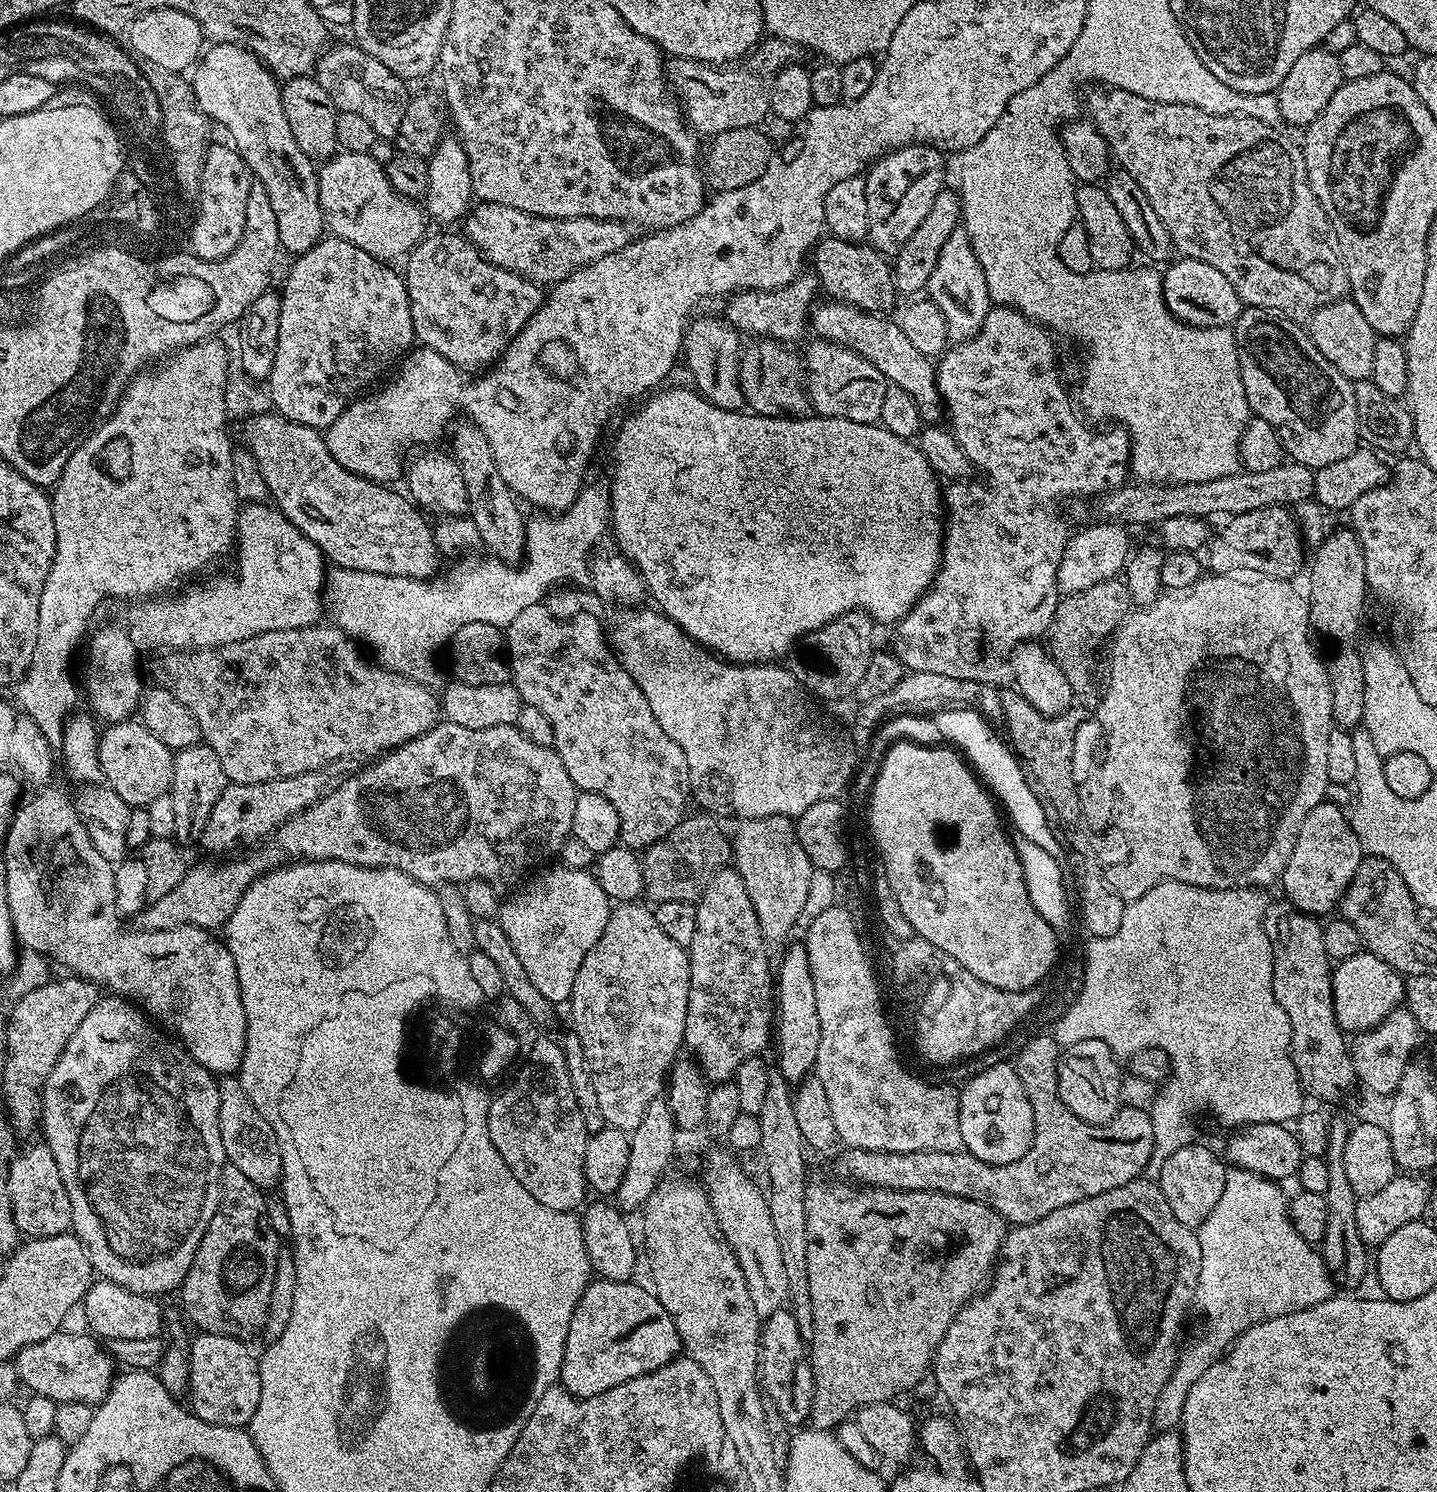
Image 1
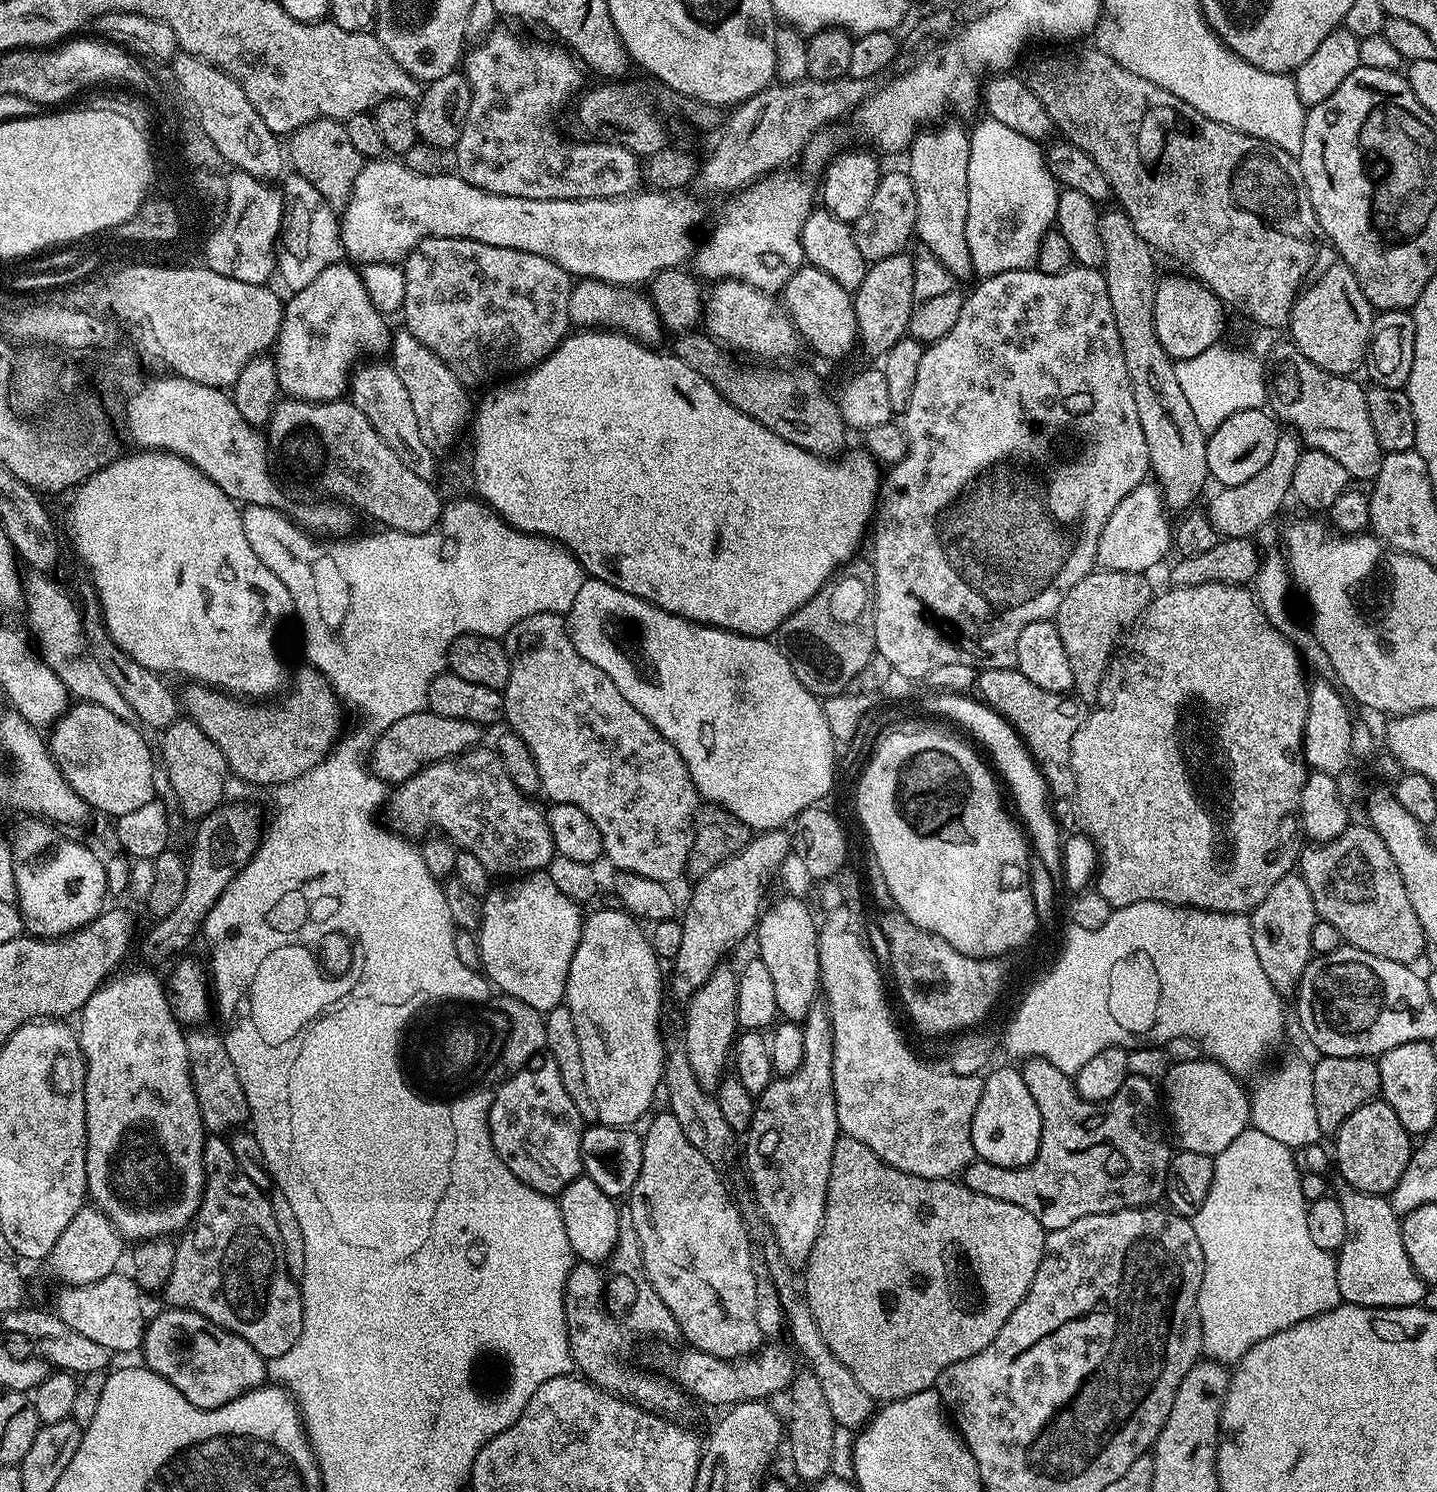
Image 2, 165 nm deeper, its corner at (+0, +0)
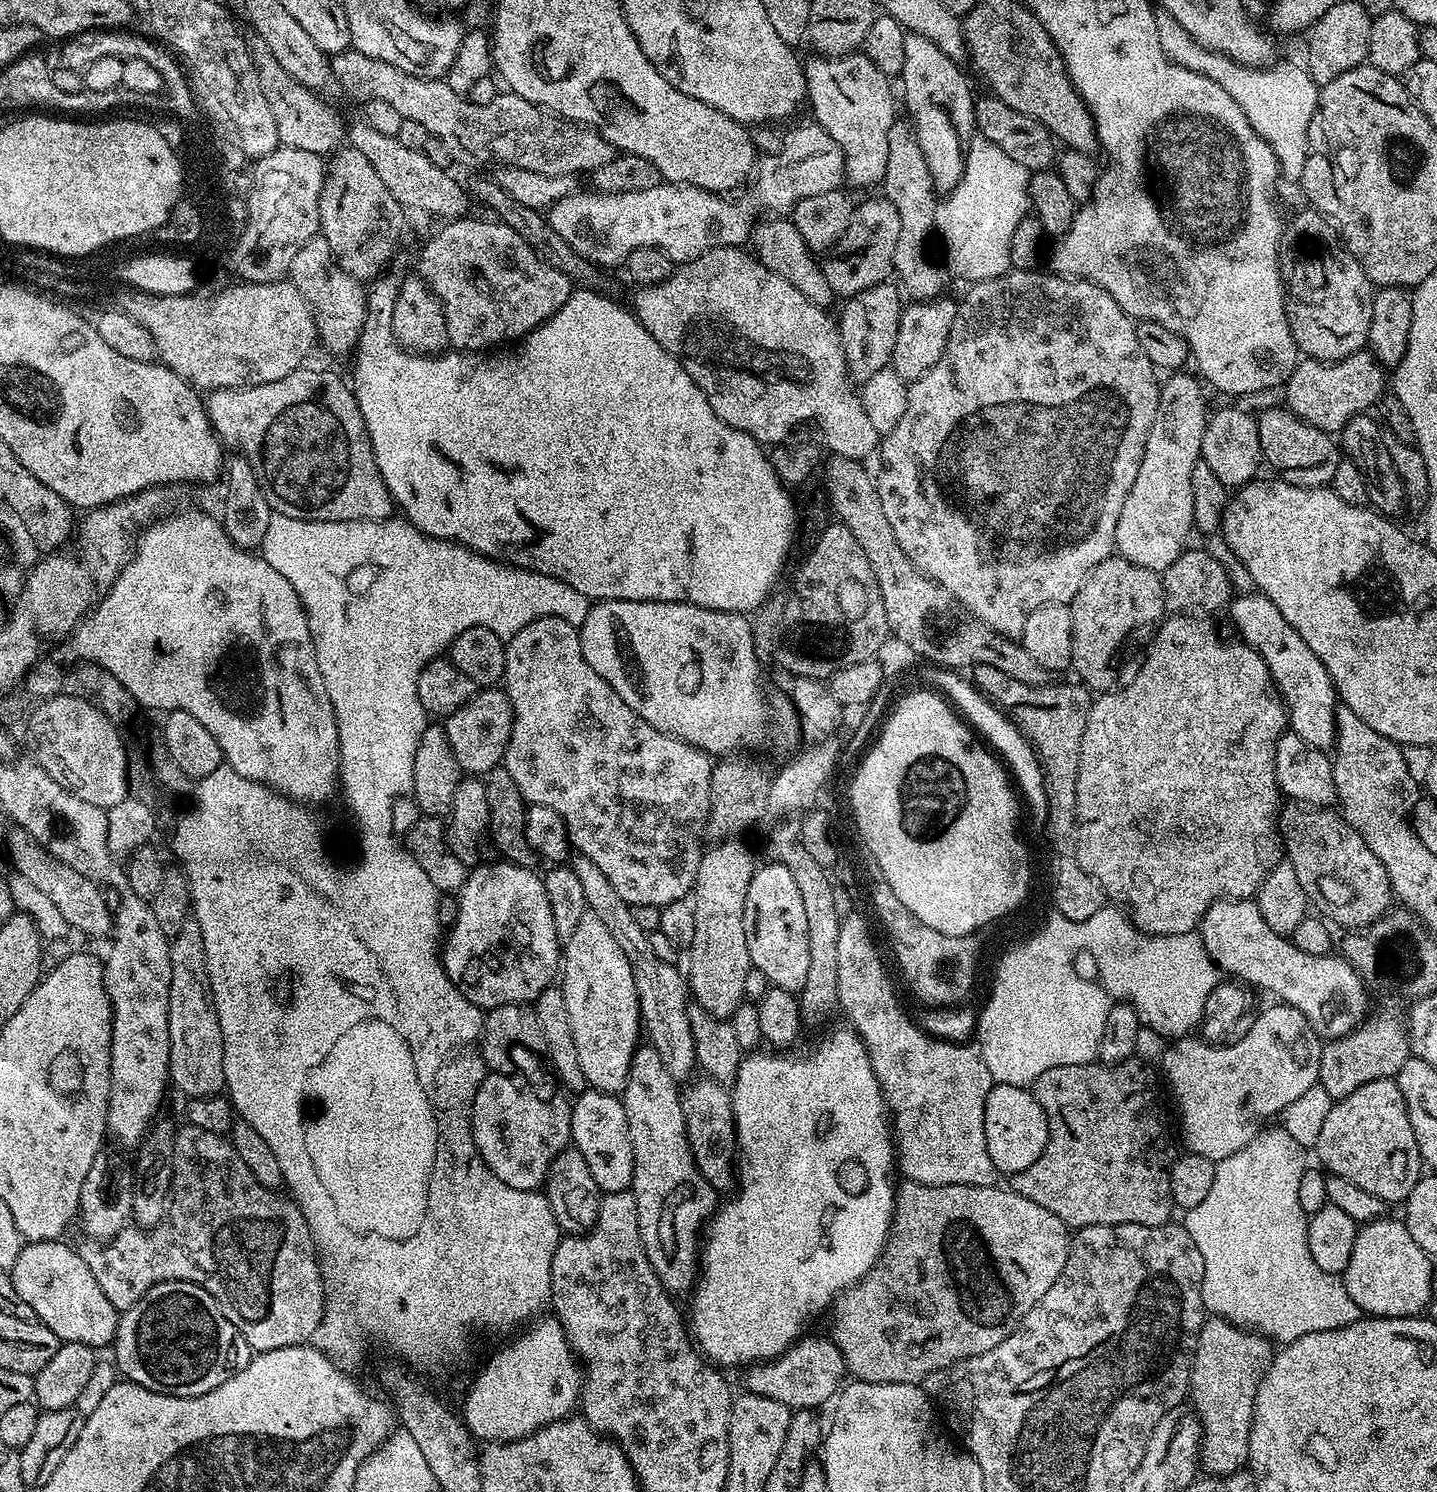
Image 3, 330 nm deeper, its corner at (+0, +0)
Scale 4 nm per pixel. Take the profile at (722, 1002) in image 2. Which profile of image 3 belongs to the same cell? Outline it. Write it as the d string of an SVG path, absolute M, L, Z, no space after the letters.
M721 839L701 855L694 889L694 942L686 952L686 979L691 999L721 1018L731 1018L734 1010L745 1003L746 974L753 967L750 950L746 950L744 903L758 860L742 841Z

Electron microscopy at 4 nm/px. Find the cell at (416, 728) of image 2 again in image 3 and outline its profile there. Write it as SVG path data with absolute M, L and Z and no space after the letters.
M495 687L477 691L471 700L452 713L443 721L443 728L449 738L449 744L453 748L454 757L458 760L461 773L464 774L486 774L492 768L501 767L506 746L510 742L512 733L512 707L508 701L508 695Z

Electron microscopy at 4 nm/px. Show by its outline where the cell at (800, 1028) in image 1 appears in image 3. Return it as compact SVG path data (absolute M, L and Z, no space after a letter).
M779 862L761 863L750 878L750 886L744 903L744 925L746 926L746 950L750 950L752 966L766 974L771 987L799 993L806 986L806 973L810 971L810 934L806 934L806 913L802 897L794 882L794 874Z

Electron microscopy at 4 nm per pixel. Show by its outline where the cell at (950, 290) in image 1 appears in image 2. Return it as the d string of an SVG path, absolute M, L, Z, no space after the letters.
M944 124L939 126L929 127L927 130L921 130L916 133L915 138L912 140L910 147L907 149L906 157L908 156L908 165L906 171L908 177L914 182L914 194L916 195L916 231L915 235L920 236L923 247L930 254L934 254L934 258L938 258L938 262L942 262L942 266L946 266L946 270L950 270L950 274L954 274L957 280L964 282L967 281L967 276L973 275L972 259L970 258L970 246L966 246L966 214L970 210L970 190L968 189L968 167L970 166L970 132L966 127L963 128L960 124Z

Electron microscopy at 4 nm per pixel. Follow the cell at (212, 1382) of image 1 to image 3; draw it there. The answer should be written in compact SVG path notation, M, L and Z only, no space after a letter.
M163 1280L155 1284L142 1299L123 1309L116 1339L114 1363L119 1375L127 1383L137 1384L146 1390L161 1392L167 1396L201 1396L234 1378L252 1361L252 1348L242 1334L224 1317L217 1300L202 1286L185 1280Z

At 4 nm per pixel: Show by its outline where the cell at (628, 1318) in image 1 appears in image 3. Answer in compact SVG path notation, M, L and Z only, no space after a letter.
M827 1335L807 1336L797 1340L775 1360L751 1365L747 1369L747 1391L762 1398L774 1398L774 1402L782 1402L782 1406L793 1410L798 1408L820 1410L828 1399L829 1403L845 1383L844 1358L836 1343Z

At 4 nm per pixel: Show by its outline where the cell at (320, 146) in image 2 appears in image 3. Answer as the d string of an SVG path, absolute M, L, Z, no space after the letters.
M351 146L339 149L327 161L320 195L319 235L330 242L336 261L356 280L372 282L385 271L396 252L406 209L399 204L364 154Z

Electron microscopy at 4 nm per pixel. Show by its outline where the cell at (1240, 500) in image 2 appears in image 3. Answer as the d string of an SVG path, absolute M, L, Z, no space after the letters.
M1368 350L1331 362L1304 358L1288 375L1283 392L1288 399L1286 407L1289 412L1310 426L1336 434L1343 430L1350 418L1367 413L1368 407L1372 403L1375 405L1385 395L1386 372Z

